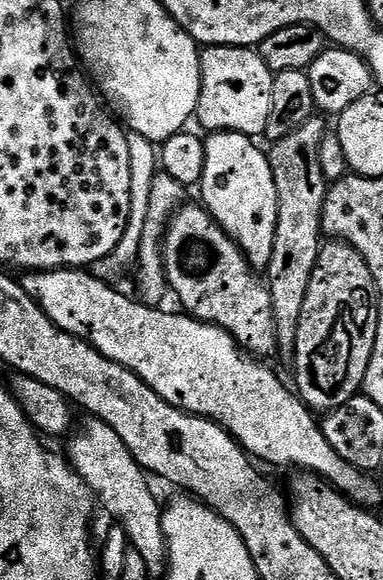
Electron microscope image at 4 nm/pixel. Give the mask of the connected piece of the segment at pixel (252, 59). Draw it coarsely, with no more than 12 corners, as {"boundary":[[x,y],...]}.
{"boundary":[[260,51],[201,53],[196,123],[264,137],[275,73]]}

